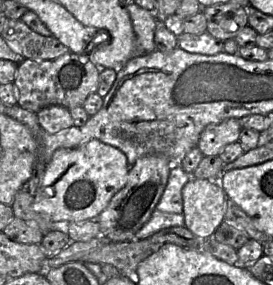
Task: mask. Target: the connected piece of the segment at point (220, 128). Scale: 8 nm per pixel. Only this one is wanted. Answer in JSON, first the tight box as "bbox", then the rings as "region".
{"bbox":[197,118,240,155],"region":[[[229,118],[220,123],[207,125],[199,136],[197,147],[204,155],[219,155],[230,143],[239,141],[240,119]]]}

